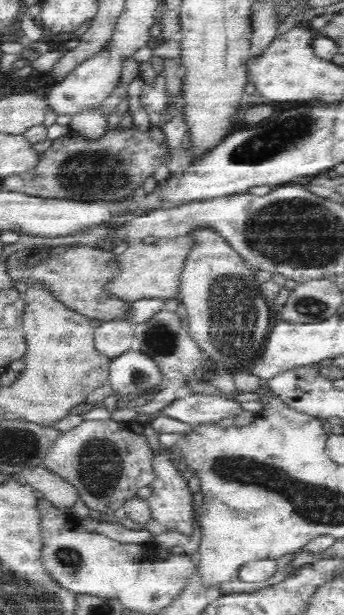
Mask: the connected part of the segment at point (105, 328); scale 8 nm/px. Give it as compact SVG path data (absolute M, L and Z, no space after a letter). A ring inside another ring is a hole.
M125 320L102 321L93 333L95 350L112 360L135 348L135 328Z

